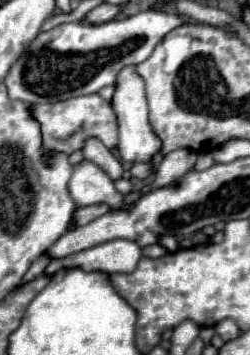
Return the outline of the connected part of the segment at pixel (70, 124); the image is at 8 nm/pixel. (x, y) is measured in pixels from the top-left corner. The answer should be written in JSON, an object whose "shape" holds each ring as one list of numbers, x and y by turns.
{"shape":[[87,94,87,96,75,96,69,100,61,100,55,104,35,104,29,108,31,116,41,126,41,138,43,138,43,160,49,162,53,152,71,154,75,150,81,150,85,146,87,138,99,138,109,150,117,146,117,116,107,100,103,100,99,94]]}

